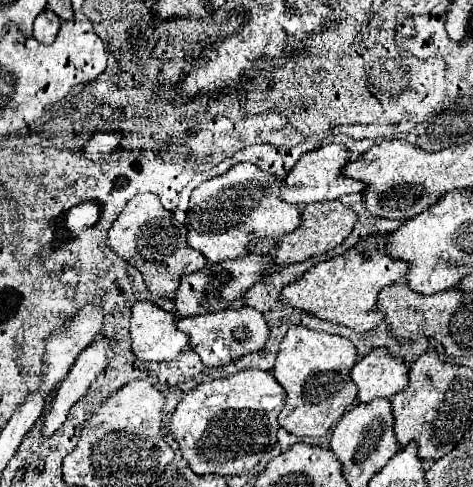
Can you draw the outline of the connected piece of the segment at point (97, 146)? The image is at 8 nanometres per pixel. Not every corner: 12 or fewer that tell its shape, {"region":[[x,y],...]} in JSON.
{"region":[[94,131],[84,143],[88,159],[108,157],[118,149],[120,133]]}

